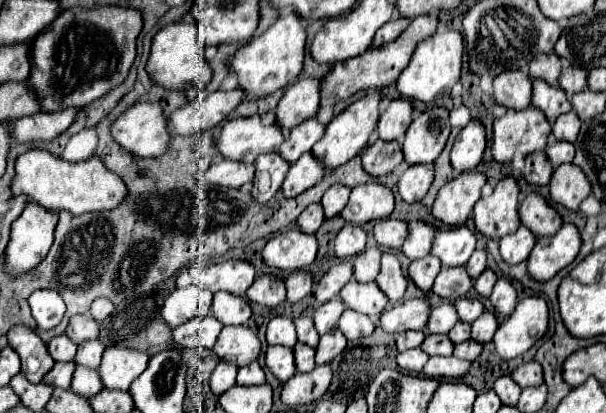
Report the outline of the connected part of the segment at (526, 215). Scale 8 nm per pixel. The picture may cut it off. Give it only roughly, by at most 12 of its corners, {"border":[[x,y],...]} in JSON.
{"border":[[537,191],[519,205],[521,223],[537,237],[553,235],[561,215]]}

